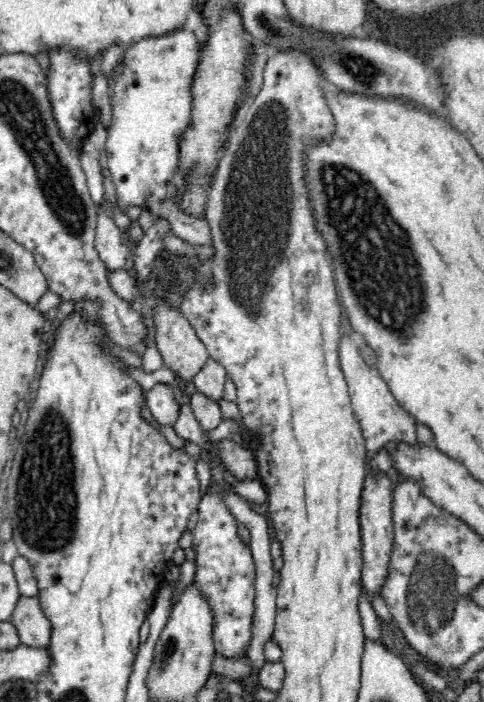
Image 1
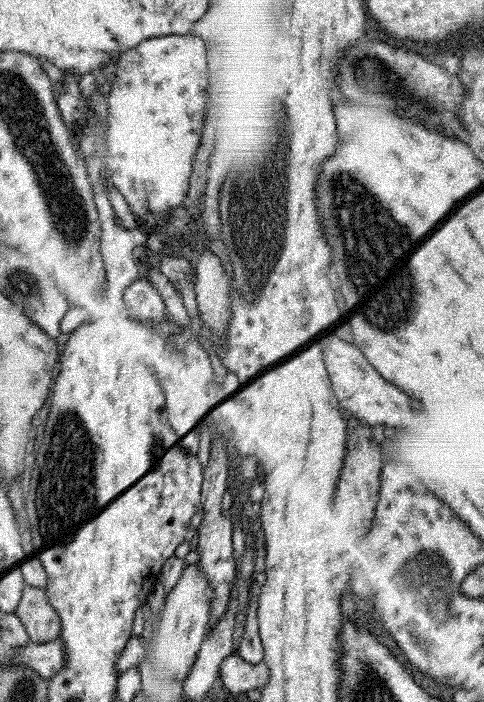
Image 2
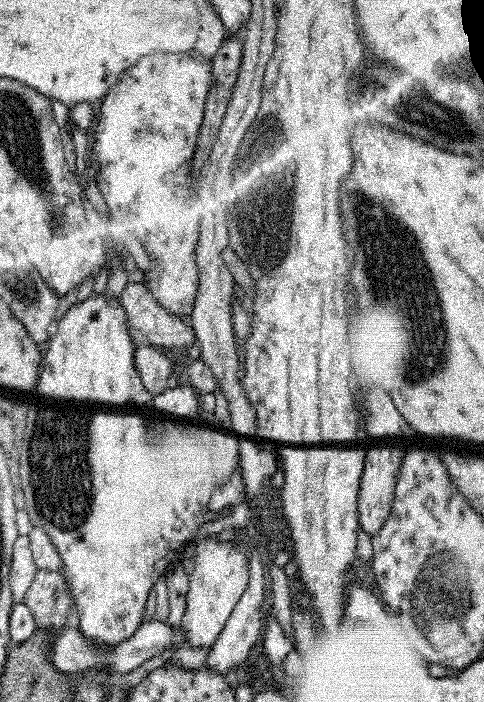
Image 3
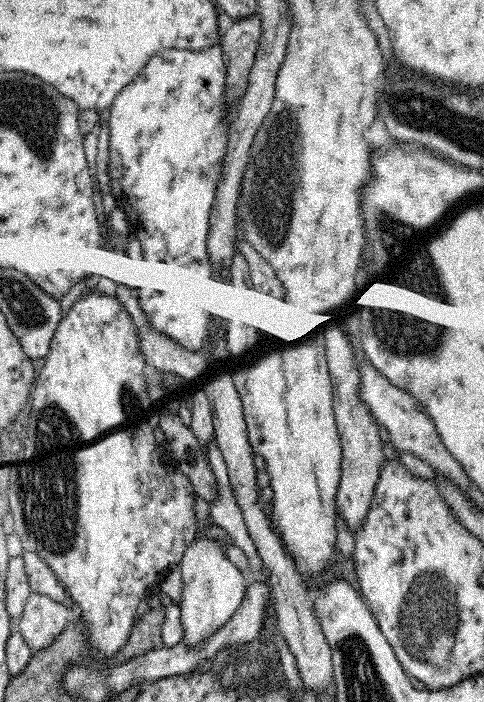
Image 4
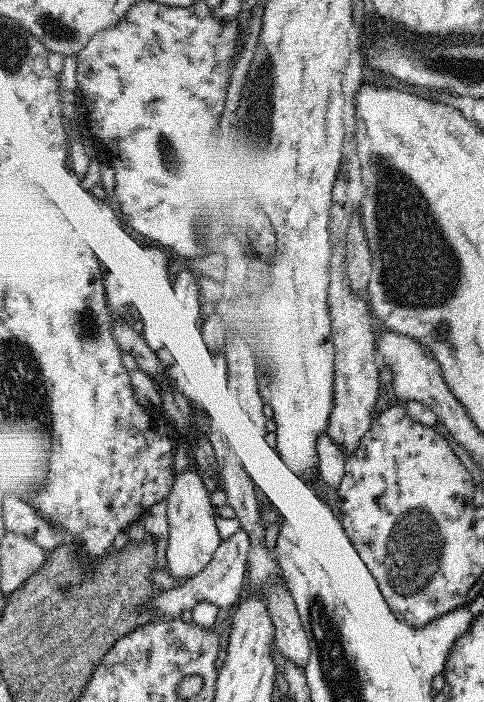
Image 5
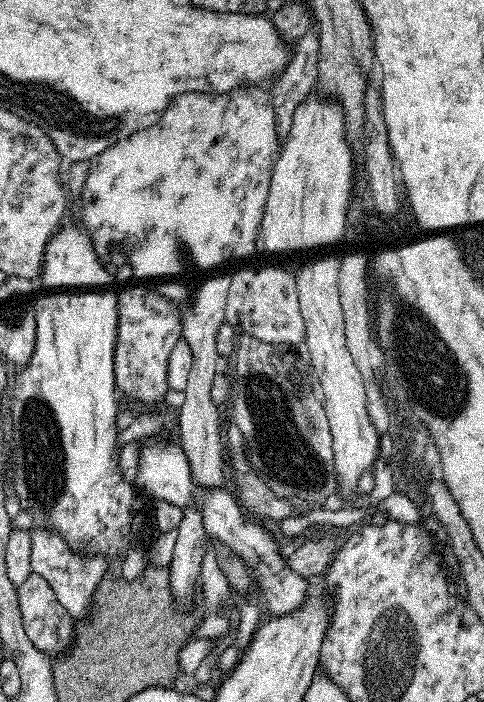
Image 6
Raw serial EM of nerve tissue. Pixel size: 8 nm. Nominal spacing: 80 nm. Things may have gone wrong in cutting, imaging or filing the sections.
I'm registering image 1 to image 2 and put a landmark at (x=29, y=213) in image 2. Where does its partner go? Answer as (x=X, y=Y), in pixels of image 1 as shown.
(x=33, y=208)

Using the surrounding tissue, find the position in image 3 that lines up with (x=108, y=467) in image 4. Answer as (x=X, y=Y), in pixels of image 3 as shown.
(x=126, y=442)

